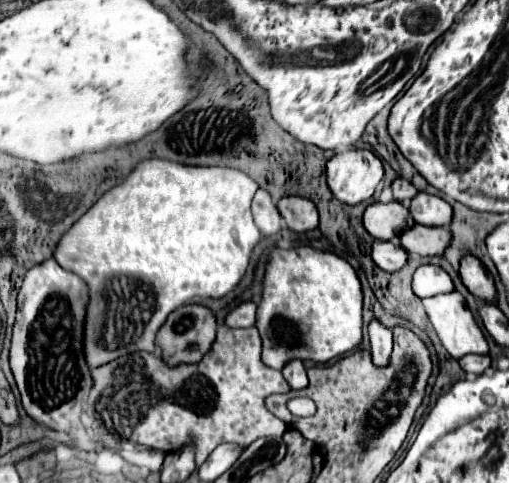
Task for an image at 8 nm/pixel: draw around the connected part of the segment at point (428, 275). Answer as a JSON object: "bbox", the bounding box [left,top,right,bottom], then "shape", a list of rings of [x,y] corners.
{"bbox":[411,265,453,297],"shape":[[[421,265],[417,267],[415,275],[413,275],[413,283],[411,289],[417,297],[431,297],[431,295],[439,295],[439,293],[449,293],[453,291],[453,281],[451,277],[437,265]]]}

